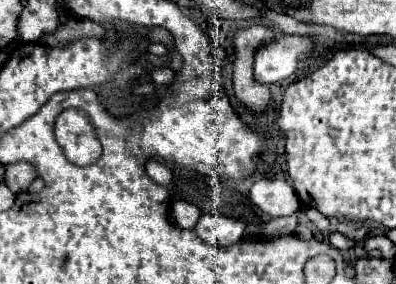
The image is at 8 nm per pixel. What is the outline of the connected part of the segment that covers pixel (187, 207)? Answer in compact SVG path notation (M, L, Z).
M173 202L171 206L171 218L175 222L175 226L179 228L193 228L197 224L197 220L201 218L201 210L195 204L189 202Z

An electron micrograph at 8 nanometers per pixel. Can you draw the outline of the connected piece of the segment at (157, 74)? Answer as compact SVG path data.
M155 66L153 72L151 72L151 78L157 82L157 84L169 84L173 80L173 70L169 66Z

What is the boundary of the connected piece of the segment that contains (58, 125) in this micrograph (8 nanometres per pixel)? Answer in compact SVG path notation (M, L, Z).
M63 110L55 120L55 138L63 154L79 164L87 166L101 154L101 142L97 140L95 128L81 110Z

